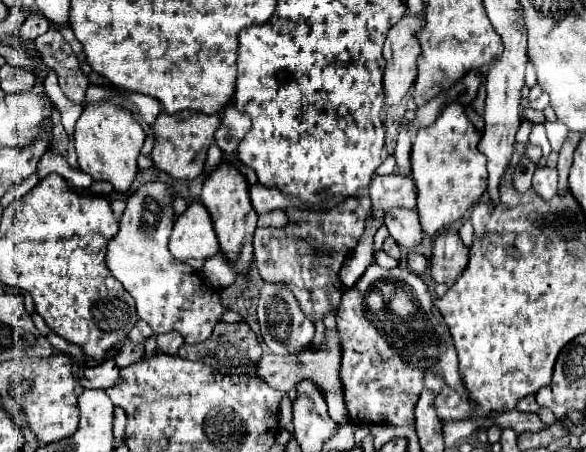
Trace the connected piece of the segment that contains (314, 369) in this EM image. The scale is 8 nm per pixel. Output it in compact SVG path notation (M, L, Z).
M332 328L332 330L324 330L326 332L326 338L328 338L328 344L320 344L320 346L312 346L306 348L306 352L298 352L298 360L286 360L286 356L278 356L278 354L264 354L260 358L260 364L256 368L254 374L258 374L264 382L268 382L272 388L278 388L282 392L288 392L296 386L298 380L314 380L318 382L318 386L322 388L322 394L324 394L324 400L328 402L328 414L330 418L338 424L338 426L346 426L350 424L350 420L346 420L346 402L342 402L342 382L340 382L340 376L338 376L338 366L340 366L340 340L338 340L338 330Z

